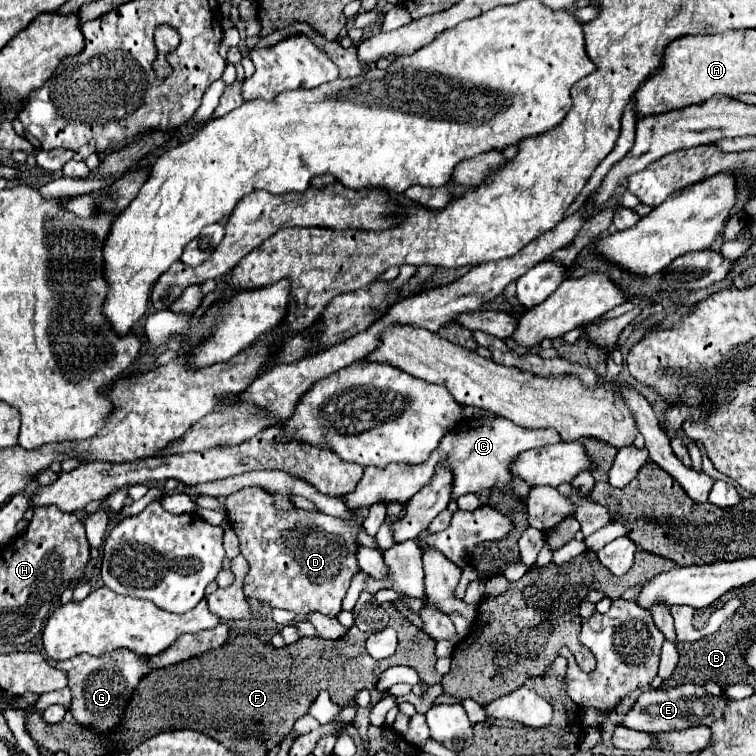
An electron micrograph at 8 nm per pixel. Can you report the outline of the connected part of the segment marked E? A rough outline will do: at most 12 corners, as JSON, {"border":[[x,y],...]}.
{"border":[[692,683],[650,689],[622,725],[650,733],[712,725],[730,699]]}

